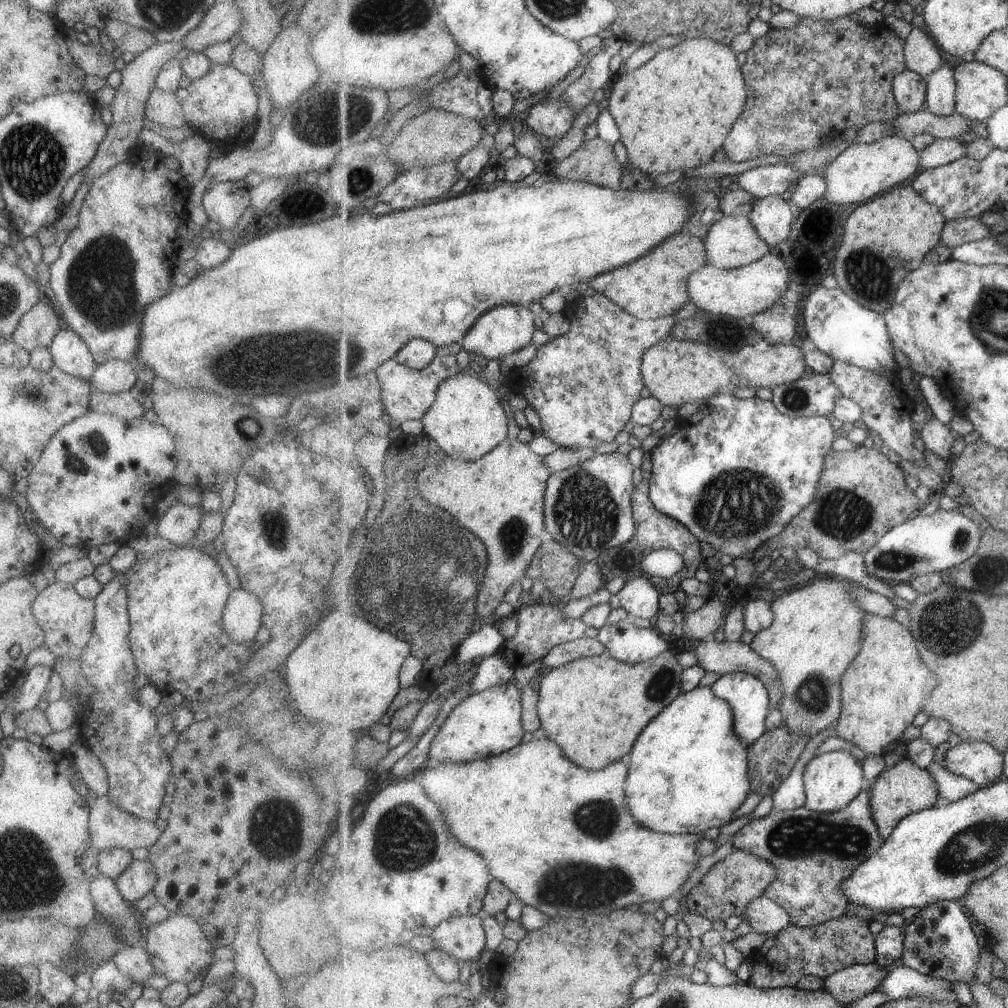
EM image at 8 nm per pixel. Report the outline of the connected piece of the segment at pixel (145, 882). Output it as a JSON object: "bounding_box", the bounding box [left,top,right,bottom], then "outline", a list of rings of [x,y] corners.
{"bounding_box":[114,859,156,905],"outline":[[[133,859],[119,876],[114,878],[119,894],[130,905],[153,890],[156,881],[156,872],[152,864],[146,860]]]}

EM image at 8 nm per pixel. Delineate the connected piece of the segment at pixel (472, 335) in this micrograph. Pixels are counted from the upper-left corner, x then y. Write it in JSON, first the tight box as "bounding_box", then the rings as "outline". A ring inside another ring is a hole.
{"bounding_box":[461,304,535,362],"outline":[[[504,304],[486,312],[461,341],[461,345],[469,350],[480,361],[496,359],[498,362],[505,356],[525,348],[531,344],[535,328],[535,314],[529,308],[514,304]]]}

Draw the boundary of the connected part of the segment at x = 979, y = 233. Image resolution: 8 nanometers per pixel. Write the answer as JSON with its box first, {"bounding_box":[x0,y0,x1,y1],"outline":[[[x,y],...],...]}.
{"bounding_box":[941,218,991,249],"outline":[[[955,218],[955,220],[946,221],[941,243],[954,249],[987,236],[991,236],[991,228],[987,228],[987,225],[983,224],[979,218]]]}

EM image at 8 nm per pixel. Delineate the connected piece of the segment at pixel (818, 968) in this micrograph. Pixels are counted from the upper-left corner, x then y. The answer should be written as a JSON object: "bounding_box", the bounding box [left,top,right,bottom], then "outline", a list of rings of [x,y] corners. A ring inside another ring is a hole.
{"bounding_box":[750,913,877,989],"outline":[[[839,913],[835,919],[812,927],[789,925],[774,936],[775,944],[764,955],[757,954],[752,960],[750,983],[762,989],[795,987],[797,982],[812,974],[826,979],[838,970],[851,965],[876,962],[877,934],[869,930],[870,921]]]}

